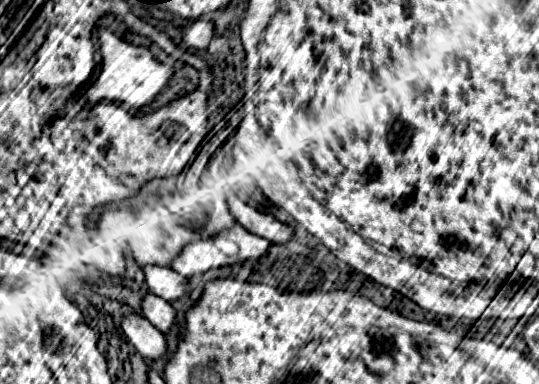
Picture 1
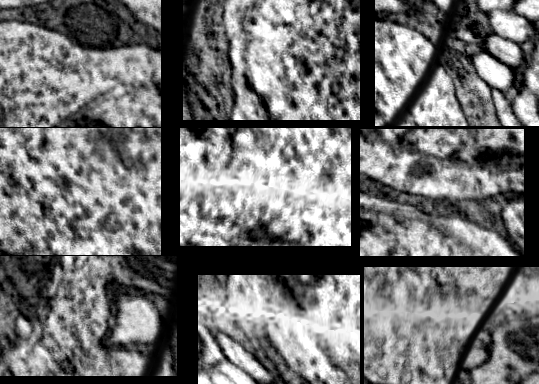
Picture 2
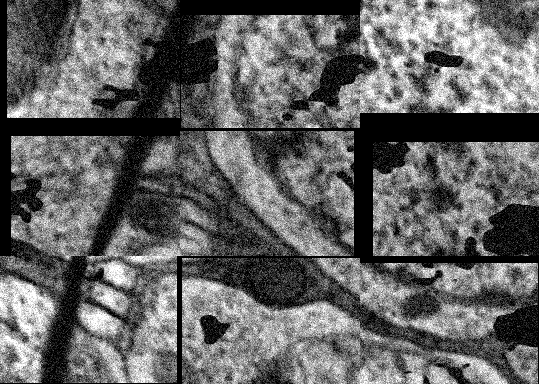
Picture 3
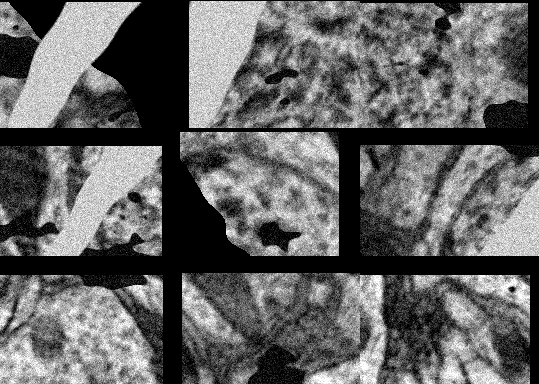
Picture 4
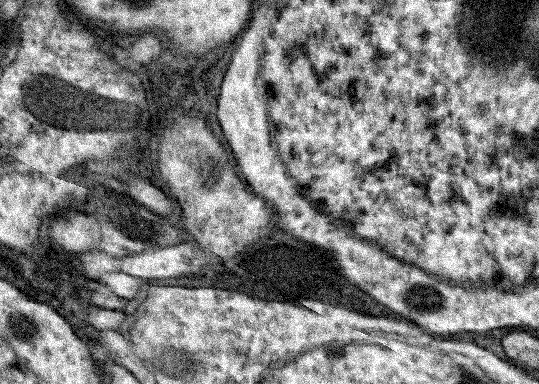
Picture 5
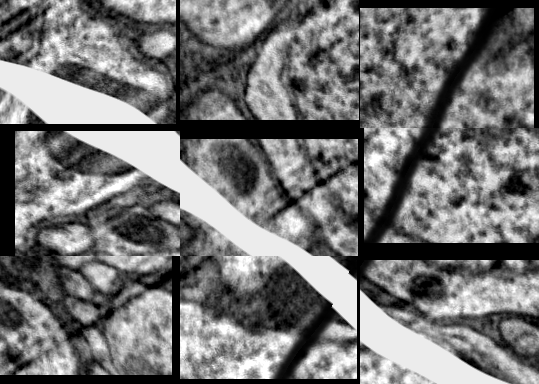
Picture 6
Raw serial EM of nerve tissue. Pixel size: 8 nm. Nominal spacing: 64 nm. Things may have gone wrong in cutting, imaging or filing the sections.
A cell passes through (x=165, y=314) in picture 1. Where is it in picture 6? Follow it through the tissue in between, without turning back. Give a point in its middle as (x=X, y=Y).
(x=74, y=283)

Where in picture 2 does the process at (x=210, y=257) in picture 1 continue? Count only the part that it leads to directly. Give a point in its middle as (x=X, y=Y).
(x=227, y=383)

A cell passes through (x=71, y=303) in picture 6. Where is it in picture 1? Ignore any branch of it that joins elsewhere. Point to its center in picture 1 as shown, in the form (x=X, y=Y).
(x=151, y=342)

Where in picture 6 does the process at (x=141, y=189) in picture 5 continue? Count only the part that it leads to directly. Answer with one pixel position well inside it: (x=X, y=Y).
(x=168, y=210)

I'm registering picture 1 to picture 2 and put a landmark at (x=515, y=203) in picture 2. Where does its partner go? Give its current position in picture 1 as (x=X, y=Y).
(x=537, y=325)

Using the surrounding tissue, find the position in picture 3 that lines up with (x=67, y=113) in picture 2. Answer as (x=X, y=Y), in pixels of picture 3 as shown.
(x=258, y=376)

